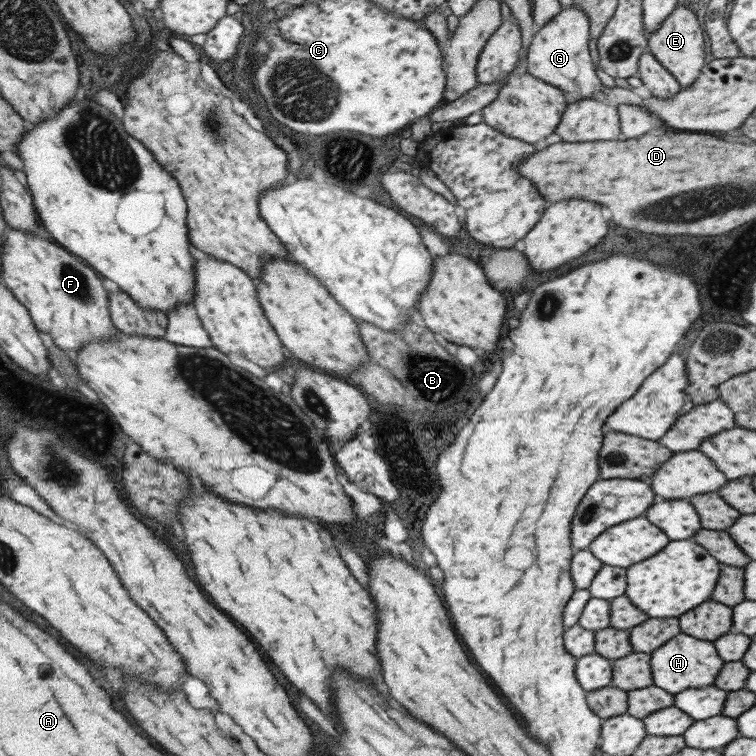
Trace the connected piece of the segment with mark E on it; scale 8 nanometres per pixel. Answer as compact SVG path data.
M677 4L673 11L653 29L646 38L647 50L655 57L655 60L667 69L681 88L686 88L695 81L701 67L706 63L703 53L703 30L695 12L689 6Z

